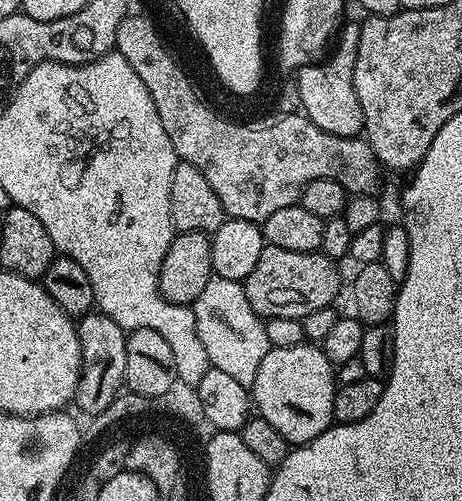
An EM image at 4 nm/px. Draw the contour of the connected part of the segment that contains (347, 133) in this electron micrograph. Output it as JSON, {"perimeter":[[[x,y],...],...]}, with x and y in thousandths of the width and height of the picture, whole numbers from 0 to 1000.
{"perimeter":[[[771,42],[753,44],[736,54],[734,74],[710,114],[680,130],[654,132],[641,144],[639,158],[652,194],[652,220],[662,236],[673,238],[690,255],[699,255],[699,263],[716,263],[716,271],[768,275],[790,255],[786,216],[777,208],[764,158],[781,54]]]}

